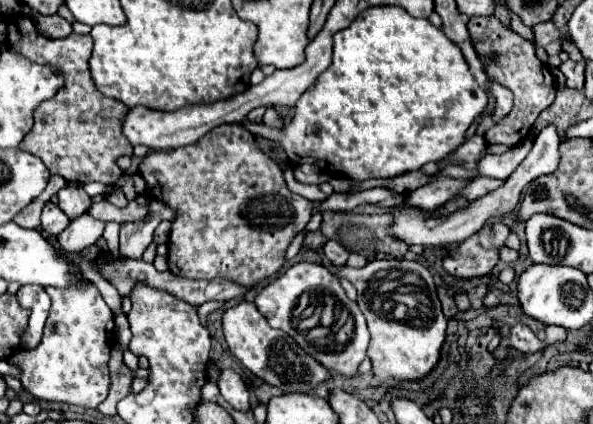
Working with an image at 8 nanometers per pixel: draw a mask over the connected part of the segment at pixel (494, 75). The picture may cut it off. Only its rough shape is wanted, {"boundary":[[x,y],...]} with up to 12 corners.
{"boundary":[[494,16],[470,18],[472,46],[490,80],[514,94],[486,130],[514,148],[554,102],[556,80],[534,44]]}

